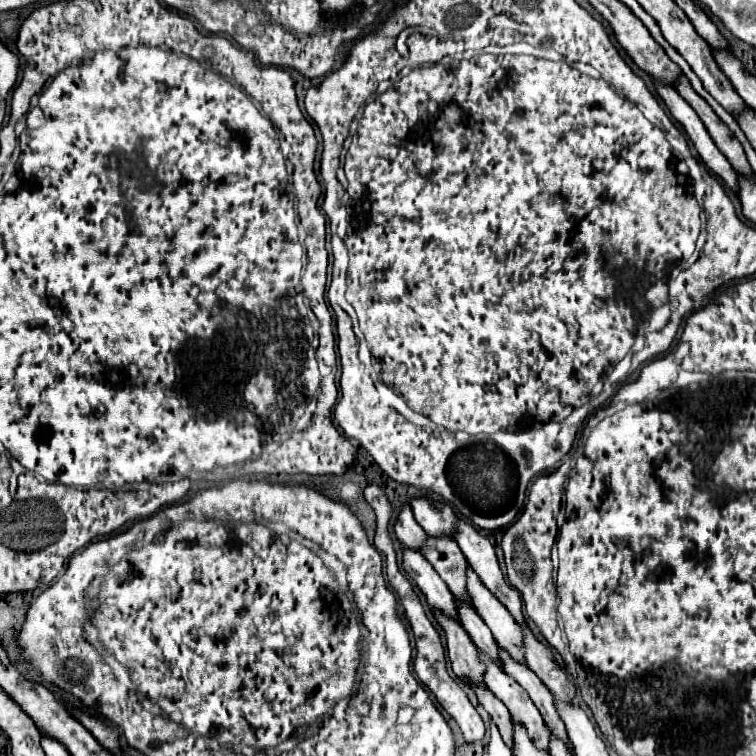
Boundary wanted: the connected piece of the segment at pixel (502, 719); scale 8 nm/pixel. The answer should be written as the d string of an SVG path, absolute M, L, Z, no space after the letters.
M475 688L475 694L477 694L481 706L489 712L495 726L499 728L505 744L513 750L513 722L511 722L511 714L505 708L505 704L501 704L501 700L497 700L497 696L493 696L493 692L489 692L489 688Z

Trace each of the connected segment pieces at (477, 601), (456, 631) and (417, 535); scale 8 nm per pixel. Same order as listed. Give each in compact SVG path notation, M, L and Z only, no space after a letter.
M467 570L467 590L473 598L473 606L477 608L477 614L483 618L483 622L493 632L499 648L505 648L509 656L515 660L525 662L525 644L521 644L521 626L513 620L509 610L495 600L495 596L489 596L481 580L473 574L473 570Z
M433 610L439 626L445 630L447 636L447 650L449 650L449 660L453 666L455 676L465 682L465 684L473 684L473 686L485 686L485 664L479 658L479 650L477 646L471 642L469 634L465 632L465 628L461 628L461 624L453 622L451 618L443 616L439 610Z
M403 506L399 518L395 520L395 526L393 526L393 532L397 536L397 540L409 548L409 550L415 550L415 552L421 552L421 544L425 544L425 540L429 538L423 528L415 522L413 518L413 512L409 506Z

